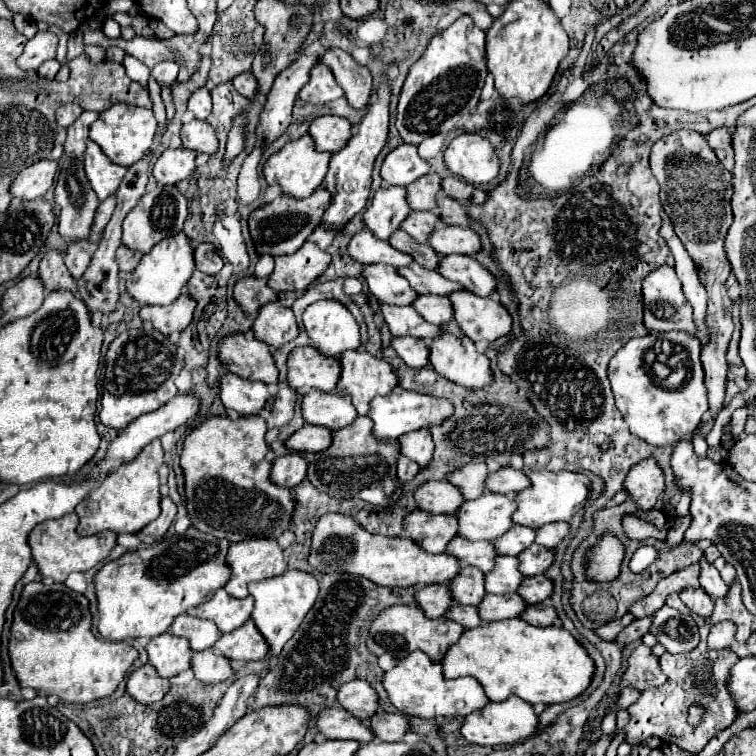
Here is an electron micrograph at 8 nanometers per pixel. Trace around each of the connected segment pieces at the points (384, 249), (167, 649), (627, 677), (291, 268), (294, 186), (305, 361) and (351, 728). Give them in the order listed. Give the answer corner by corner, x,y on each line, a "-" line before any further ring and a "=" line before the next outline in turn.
361,229
359,233
355,233
349,241
347,251
361,265
385,263
393,267
403,267
411,263
411,255
393,249
389,243
383,243
381,239
375,239
375,235
371,235
369,229
=
163,633
159,637
153,637
145,649
149,655
149,663
165,679
179,675
181,671
189,669
191,665
193,651
189,647
189,641
183,637
=
639,645
627,659
627,671
621,677
619,691
625,687
645,691
649,687
659,687
665,683
665,675
659,669
659,659
651,653
647,645
=
307,241
293,255
275,257
275,269
267,277
267,285
277,293
289,291
291,283
293,289
303,291
329,267
329,263
331,257
325,251
321,251
315,243
=
305,135
303,139
291,141
283,149
273,153
267,159
267,163
263,165
263,175
265,175
267,185
279,185
283,195
303,199
303,197
309,197
323,183
323,175
327,173
329,159
331,159
331,155
317,151
313,145
313,139
309,135
=
297,347
287,357
287,383
291,389
331,391
341,375
335,357
321,355
315,347
=
337,703
335,707
327,707
317,713
317,731
325,739
353,739
359,743
369,743
375,739
363,721
351,717

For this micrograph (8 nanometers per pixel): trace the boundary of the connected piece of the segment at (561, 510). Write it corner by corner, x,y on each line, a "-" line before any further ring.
535,469
527,473
531,487
515,493
515,523
539,529
545,523
553,521
569,521
577,509
585,507
589,501
589,479
575,471
549,471
549,469

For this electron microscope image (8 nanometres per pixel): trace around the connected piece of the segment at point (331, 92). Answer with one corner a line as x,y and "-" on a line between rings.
315,65
311,69
311,81
299,91
299,99
319,105
319,103
329,103
333,99
339,99
343,95
343,89
335,81
331,69
327,65

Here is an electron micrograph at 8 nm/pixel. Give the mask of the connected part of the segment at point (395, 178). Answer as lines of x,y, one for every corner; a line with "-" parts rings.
403,143
385,157
381,165
381,177
389,185
405,187
419,179
421,175
427,175
429,169
431,169
429,163
425,163
417,155
417,147

